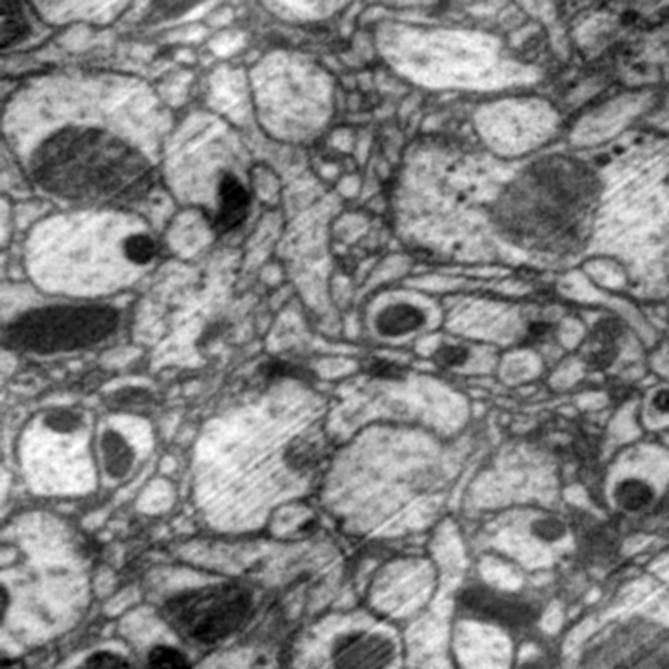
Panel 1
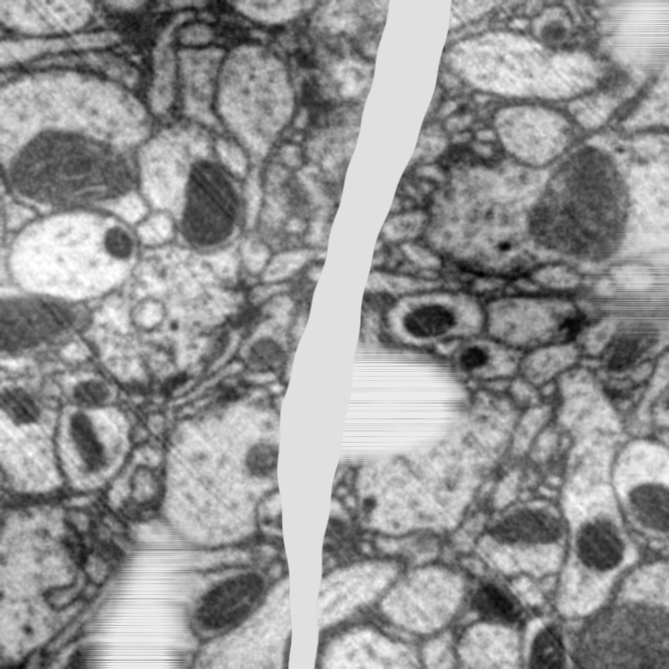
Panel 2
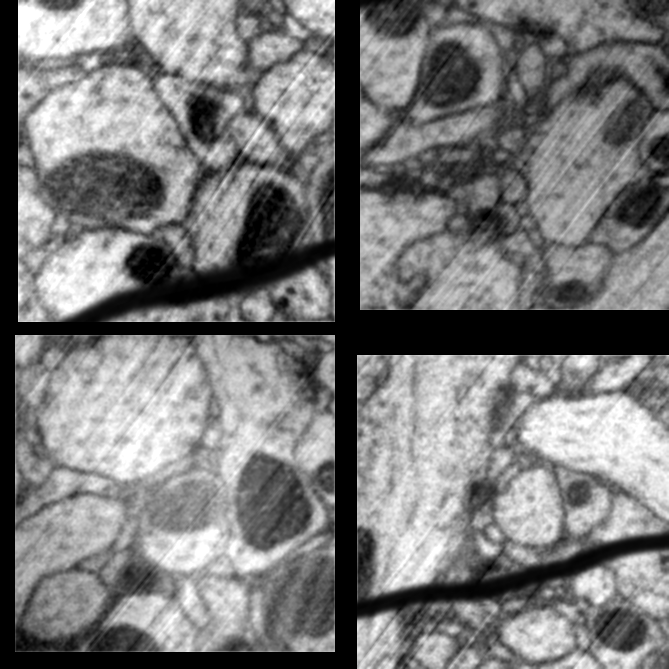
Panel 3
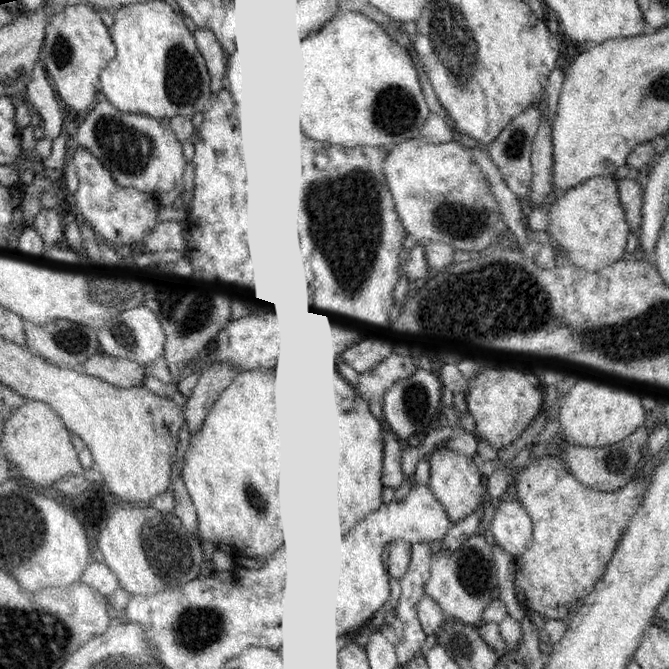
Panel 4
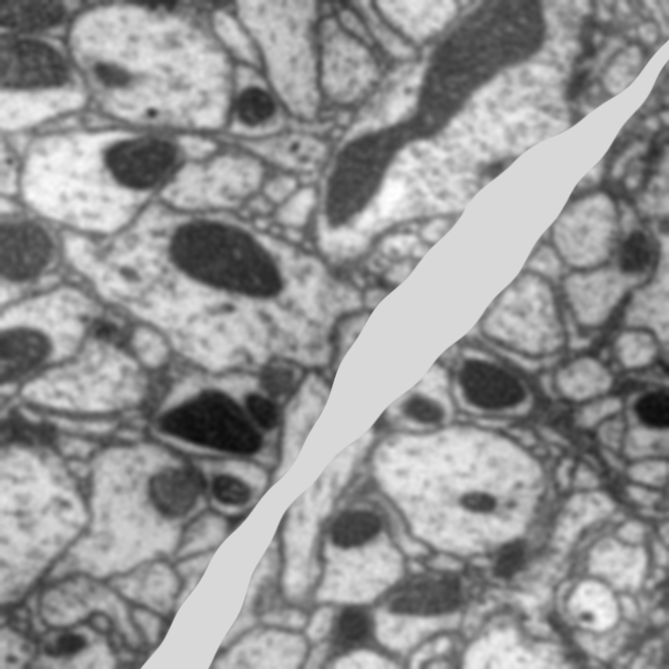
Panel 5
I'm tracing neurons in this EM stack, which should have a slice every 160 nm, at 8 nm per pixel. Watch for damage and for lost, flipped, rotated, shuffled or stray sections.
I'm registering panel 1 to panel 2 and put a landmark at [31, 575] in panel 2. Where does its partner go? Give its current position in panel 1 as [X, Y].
[45, 577]

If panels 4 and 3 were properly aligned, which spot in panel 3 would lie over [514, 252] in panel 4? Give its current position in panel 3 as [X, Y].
[309, 179]

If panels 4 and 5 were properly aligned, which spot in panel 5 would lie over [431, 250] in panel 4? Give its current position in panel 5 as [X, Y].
[280, 206]

